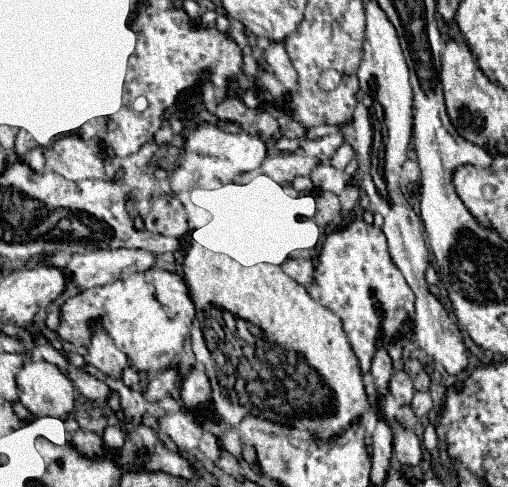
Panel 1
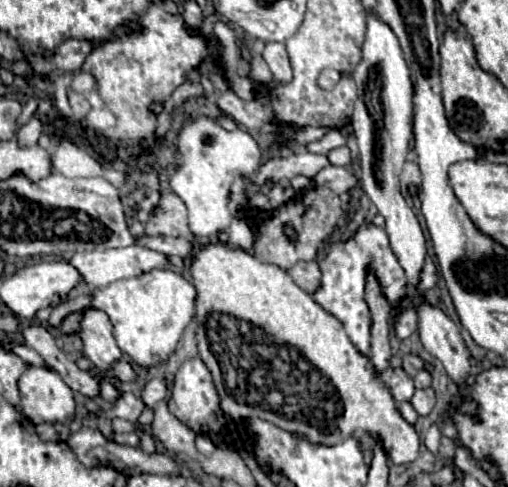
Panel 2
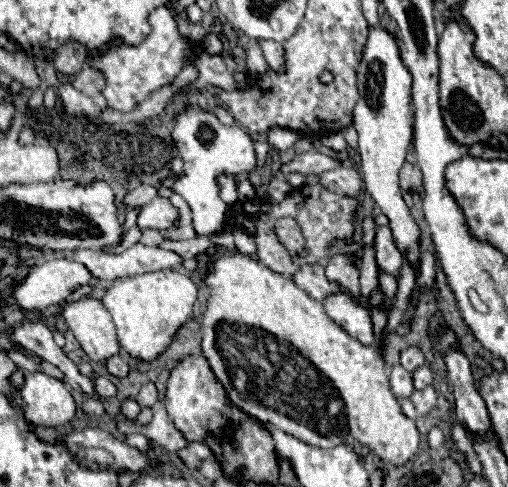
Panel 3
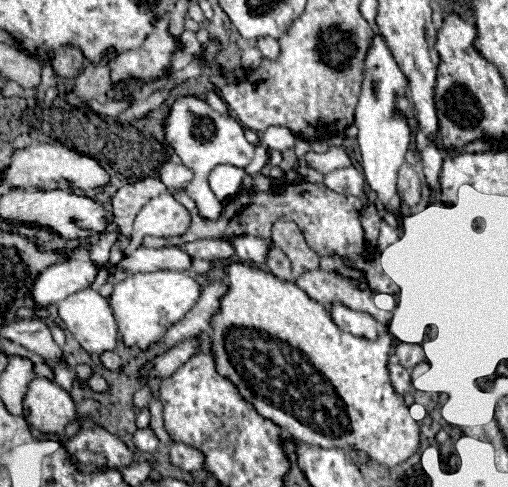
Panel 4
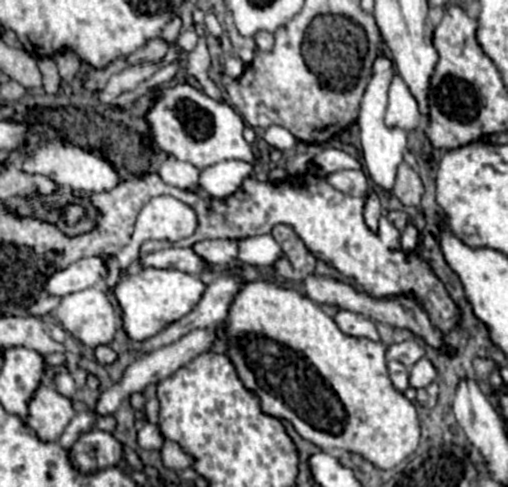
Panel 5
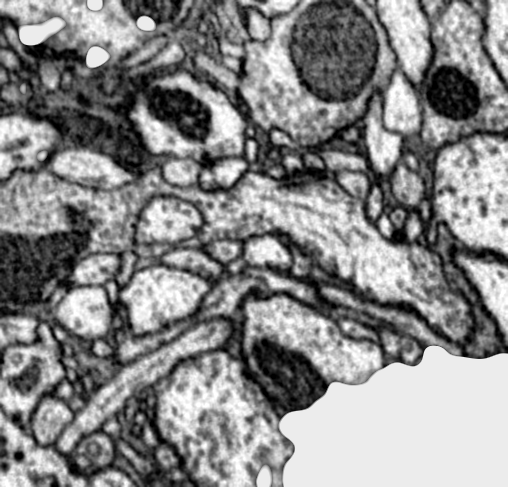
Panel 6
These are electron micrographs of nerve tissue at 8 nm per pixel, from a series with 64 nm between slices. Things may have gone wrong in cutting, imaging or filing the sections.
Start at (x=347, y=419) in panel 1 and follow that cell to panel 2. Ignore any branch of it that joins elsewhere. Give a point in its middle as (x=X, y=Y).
(x=275, y=354)

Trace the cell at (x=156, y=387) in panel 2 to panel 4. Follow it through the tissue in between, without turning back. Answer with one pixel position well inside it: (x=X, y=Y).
(x=143, y=399)

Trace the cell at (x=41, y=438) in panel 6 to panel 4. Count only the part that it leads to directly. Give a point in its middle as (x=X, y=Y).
(x=48, y=408)

